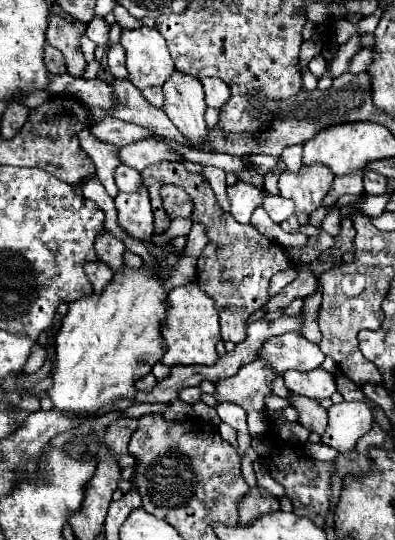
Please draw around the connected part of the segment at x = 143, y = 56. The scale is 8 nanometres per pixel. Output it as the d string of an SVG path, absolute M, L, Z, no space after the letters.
M141 27L135 31L121 31L121 45L127 53L129 81L137 89L149 85L163 85L175 71L167 43L157 29Z

